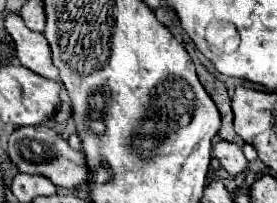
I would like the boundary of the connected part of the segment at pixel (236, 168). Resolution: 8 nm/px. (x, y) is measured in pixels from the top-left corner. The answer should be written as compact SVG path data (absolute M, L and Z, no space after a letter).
M220 140L214 144L212 148L212 154L220 160L220 166L228 172L228 174L242 174L246 168L248 168L248 160L242 156L242 148L232 144L232 142L226 142L226 140Z

